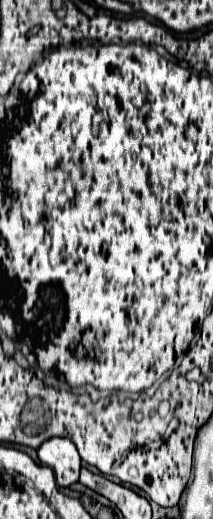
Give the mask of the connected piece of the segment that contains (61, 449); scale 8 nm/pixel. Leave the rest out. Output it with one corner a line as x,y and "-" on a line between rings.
51,437
37,449
37,457
43,465
51,467
59,487
69,487
79,481
81,457
67,437

